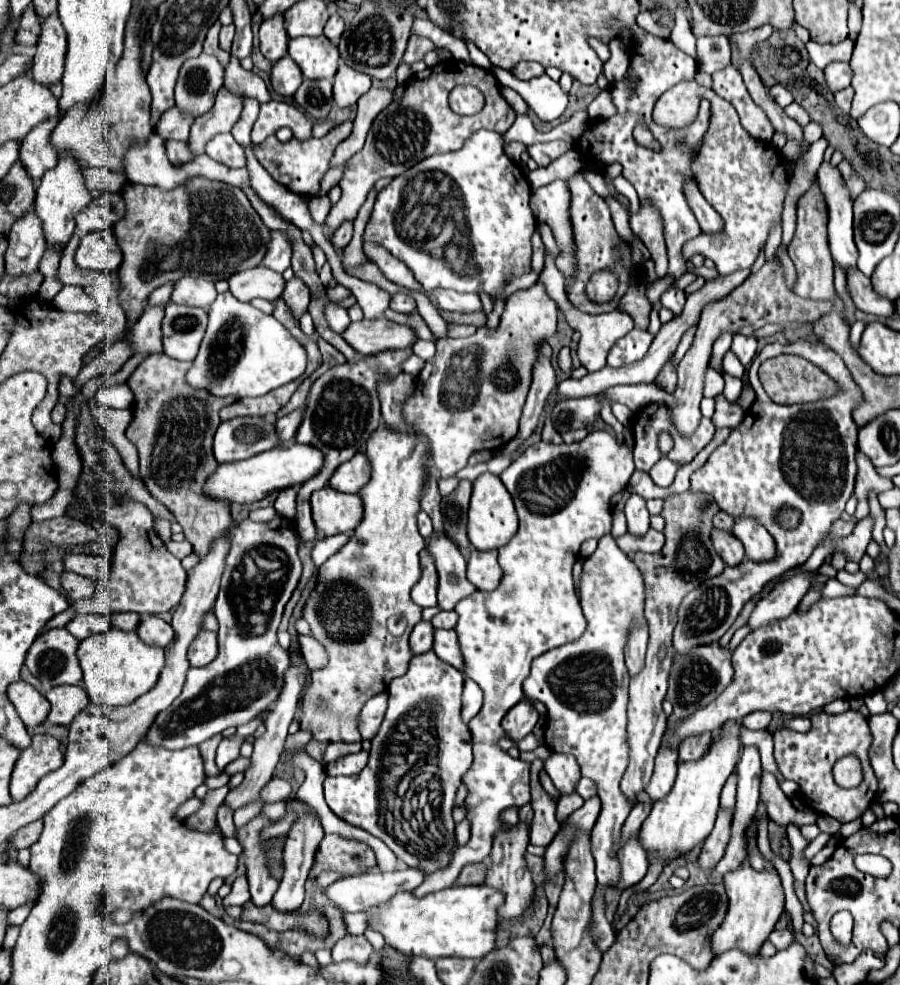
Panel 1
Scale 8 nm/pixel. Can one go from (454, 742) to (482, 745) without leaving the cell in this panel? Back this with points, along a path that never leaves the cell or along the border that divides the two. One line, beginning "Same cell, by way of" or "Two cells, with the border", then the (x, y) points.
Two cells, with the border (462, 782), (461, 779), (463, 778), (463, 775), (469, 770), (469, 767), (471, 767), (471, 763), (473, 762), (472, 735), (469, 731), (468, 724)

